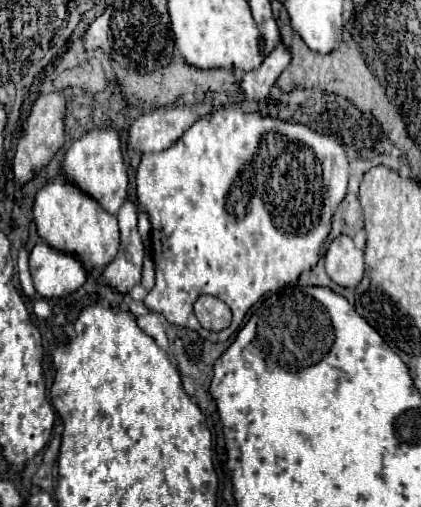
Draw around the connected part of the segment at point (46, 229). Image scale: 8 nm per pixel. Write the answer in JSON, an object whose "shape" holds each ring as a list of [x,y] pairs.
{"shape":[[[54,177],[46,183],[34,201],[34,223],[38,235],[52,247],[64,253],[74,255],[88,273],[104,269],[118,253],[120,245],[120,229],[114,215],[104,211],[100,203],[82,193],[72,183],[62,177]]]}

